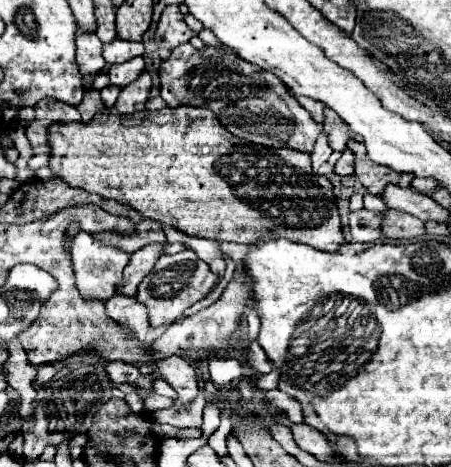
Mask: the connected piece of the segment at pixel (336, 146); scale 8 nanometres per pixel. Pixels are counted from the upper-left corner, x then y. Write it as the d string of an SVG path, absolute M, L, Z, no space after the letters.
M325 109L325 121L323 121L323 131L329 137L329 147L333 151L343 151L349 139L355 139L357 135L349 131L349 127L339 119L339 115L335 115L333 111Z

